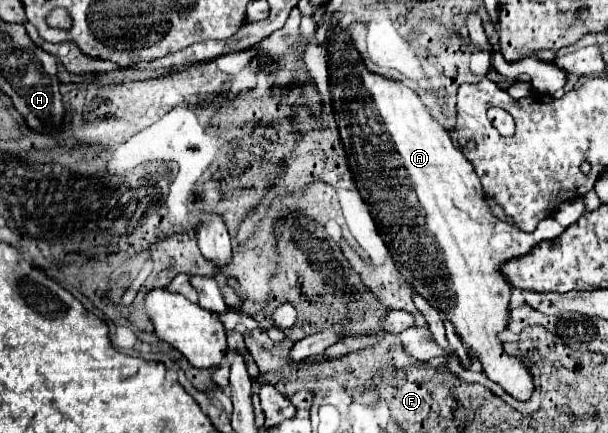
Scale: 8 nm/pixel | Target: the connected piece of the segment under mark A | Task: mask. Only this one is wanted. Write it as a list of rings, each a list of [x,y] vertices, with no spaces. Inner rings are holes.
[[[338,27],[338,33],[340,45],[336,51],[330,51],[328,57],[330,93],[334,99],[332,107],[356,185],[370,209],[372,219],[380,227],[380,235],[392,253],[396,267],[418,293],[422,293],[440,313],[444,313],[454,323],[464,347],[472,349],[474,357],[482,363],[484,373],[492,381],[496,381],[514,399],[530,399],[534,383],[528,369],[518,359],[504,355],[502,343],[496,339],[496,335],[504,331],[508,323],[510,303],[510,285],[500,275],[500,265],[512,257],[528,253],[542,241],[560,237],[560,233],[564,233],[564,227],[554,217],[548,217],[540,221],[532,233],[524,233],[514,225],[496,219],[488,211],[482,185],[472,163],[452,143],[450,133],[432,117],[418,93],[406,87],[402,81],[368,71],[350,37],[350,31]]]

